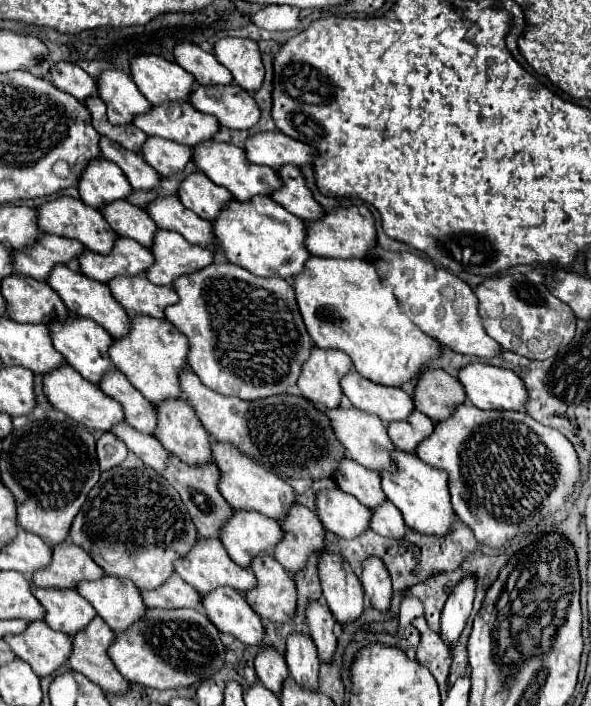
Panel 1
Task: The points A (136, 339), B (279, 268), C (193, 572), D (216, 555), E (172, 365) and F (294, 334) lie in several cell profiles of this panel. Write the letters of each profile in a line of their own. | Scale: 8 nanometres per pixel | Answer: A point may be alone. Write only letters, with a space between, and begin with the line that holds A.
A E
B
C D
F

